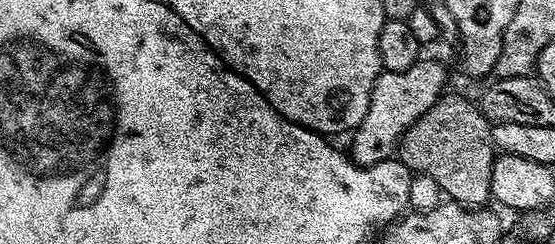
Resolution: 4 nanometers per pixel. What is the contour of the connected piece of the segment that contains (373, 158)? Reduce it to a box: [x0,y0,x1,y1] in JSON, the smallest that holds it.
[347,60,446,166]

